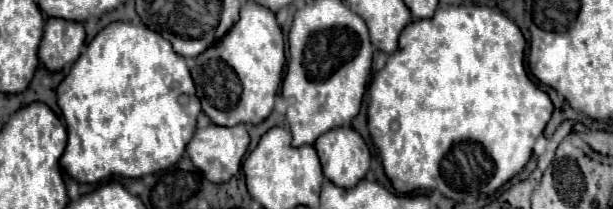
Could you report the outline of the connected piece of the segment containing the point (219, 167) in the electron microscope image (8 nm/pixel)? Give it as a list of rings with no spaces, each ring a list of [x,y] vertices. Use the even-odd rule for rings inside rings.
[[[211,123],[205,129],[197,129],[193,139],[187,145],[187,153],[189,153],[191,161],[195,163],[195,167],[201,169],[205,173],[205,177],[213,183],[229,181],[239,171],[241,159],[245,157],[247,149],[249,149],[249,133],[243,123],[239,123],[235,127],[221,127],[221,125]]]

